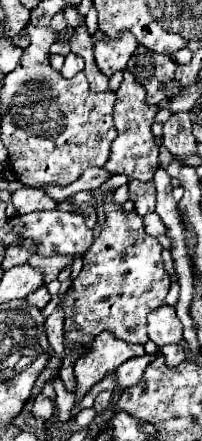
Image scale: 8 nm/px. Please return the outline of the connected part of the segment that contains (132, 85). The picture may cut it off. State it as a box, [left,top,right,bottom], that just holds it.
[104,71,160,181]

